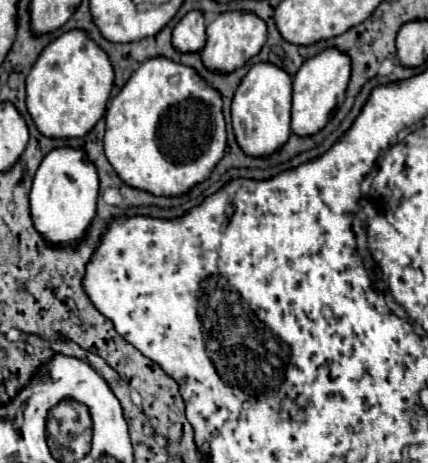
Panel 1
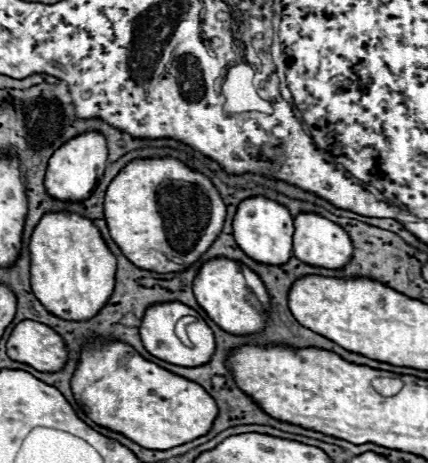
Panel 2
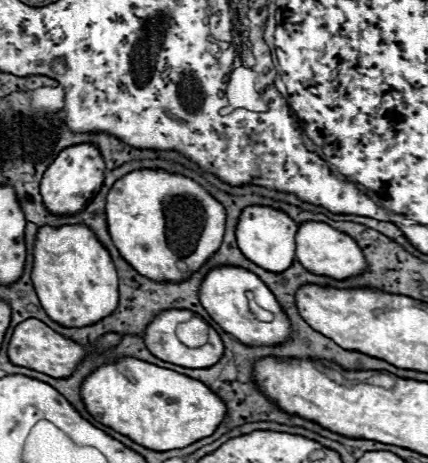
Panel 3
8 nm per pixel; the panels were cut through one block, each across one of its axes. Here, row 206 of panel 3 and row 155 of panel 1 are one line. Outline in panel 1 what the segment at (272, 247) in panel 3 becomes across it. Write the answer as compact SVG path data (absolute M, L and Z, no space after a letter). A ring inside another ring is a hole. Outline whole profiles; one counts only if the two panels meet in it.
M260 62L242 78L232 100L232 128L238 146L250 158L268 158L290 138L290 96L292 78L270 62Z

